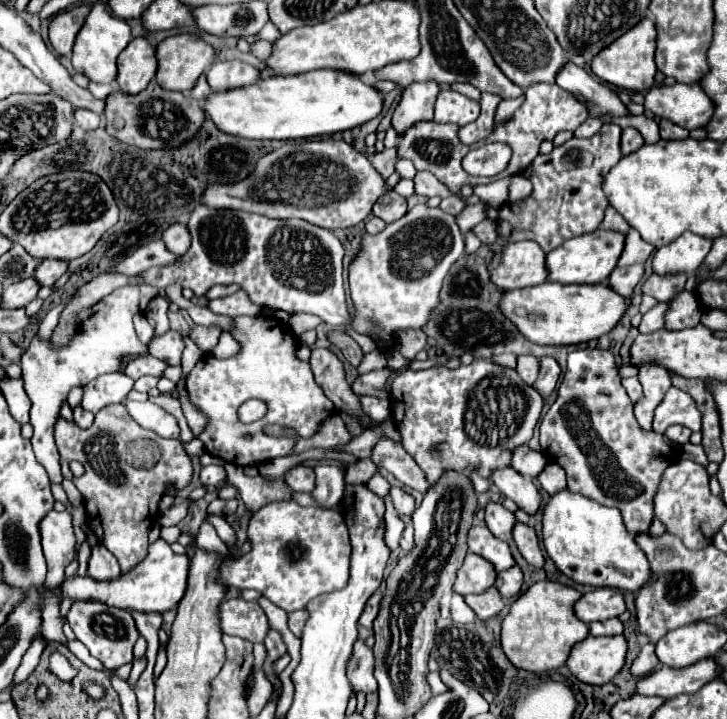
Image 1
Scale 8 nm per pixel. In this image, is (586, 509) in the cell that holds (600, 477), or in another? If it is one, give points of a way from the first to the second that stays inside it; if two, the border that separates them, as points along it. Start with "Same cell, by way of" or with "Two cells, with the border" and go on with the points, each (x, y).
Two cells, with the border (567, 487), (572, 492), (583, 494), (604, 506), (620, 510), (628, 532), (634, 535)

